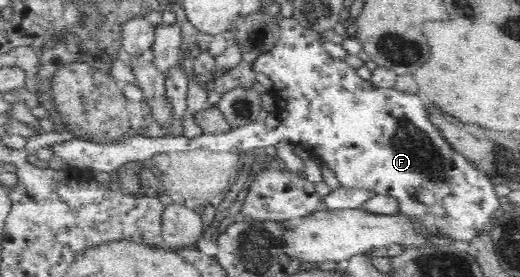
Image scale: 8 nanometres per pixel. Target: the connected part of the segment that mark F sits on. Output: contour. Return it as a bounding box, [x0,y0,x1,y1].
[187,17,500,243]

